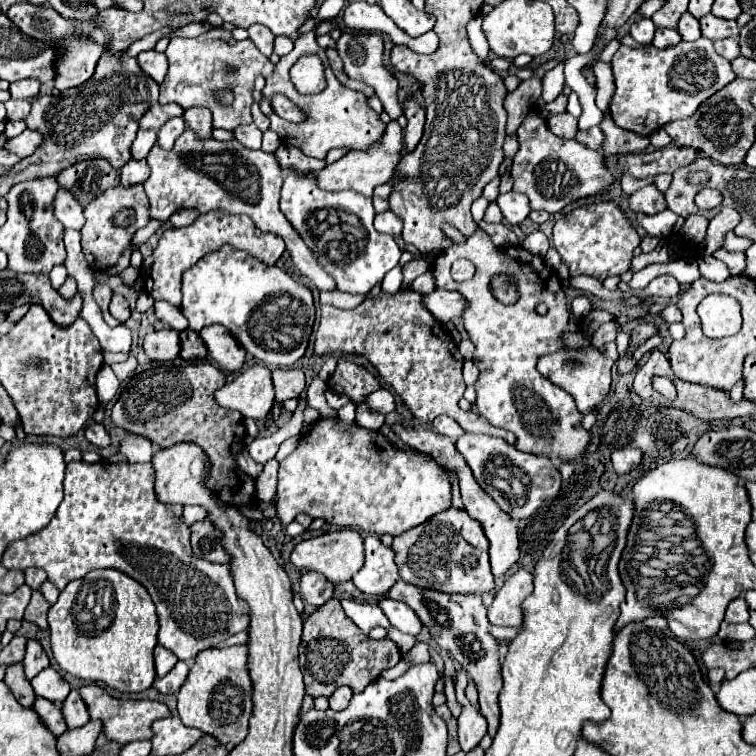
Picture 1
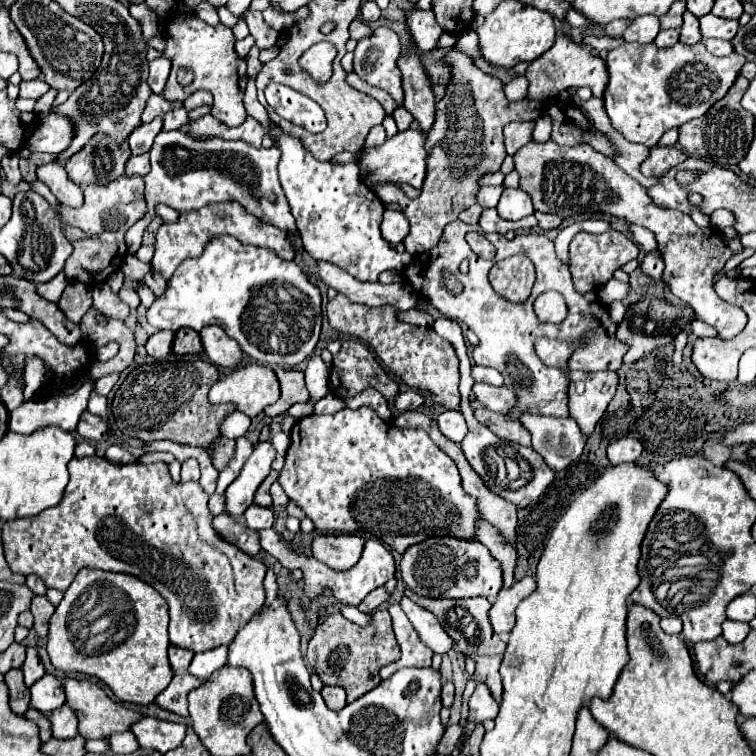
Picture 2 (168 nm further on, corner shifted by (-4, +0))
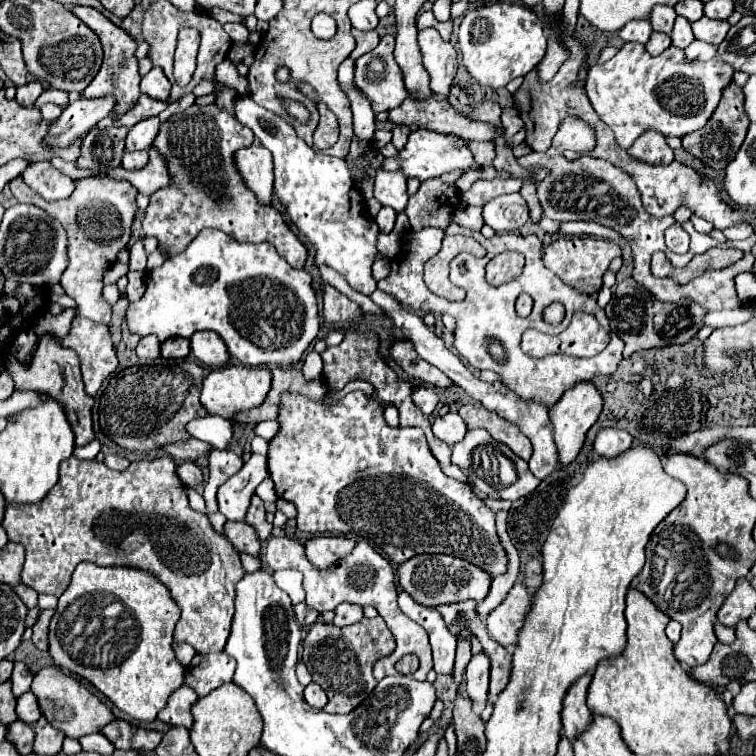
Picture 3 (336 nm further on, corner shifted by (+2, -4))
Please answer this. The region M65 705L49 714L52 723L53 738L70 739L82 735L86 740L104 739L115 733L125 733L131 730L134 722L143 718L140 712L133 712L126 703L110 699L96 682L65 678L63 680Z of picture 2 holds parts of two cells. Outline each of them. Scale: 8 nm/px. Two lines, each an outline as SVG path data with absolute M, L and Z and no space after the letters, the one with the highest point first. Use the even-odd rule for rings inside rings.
M65 678L63 680L65 692L65 704L72 707L77 713L78 732L86 740L104 739L115 733L125 733L131 730L134 722L143 718L140 712L133 712L127 708L126 703L121 703L116 699L110 699L96 682L88 680L79 680L78 678Z
M65 704L49 714L53 738L70 739L79 735L77 713Z

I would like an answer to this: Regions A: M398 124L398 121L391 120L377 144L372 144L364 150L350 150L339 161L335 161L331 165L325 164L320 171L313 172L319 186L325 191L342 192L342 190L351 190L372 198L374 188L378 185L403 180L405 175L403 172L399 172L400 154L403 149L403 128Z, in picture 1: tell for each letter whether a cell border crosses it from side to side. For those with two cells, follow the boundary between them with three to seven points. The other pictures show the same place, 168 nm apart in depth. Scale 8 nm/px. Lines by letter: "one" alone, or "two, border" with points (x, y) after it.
A: one

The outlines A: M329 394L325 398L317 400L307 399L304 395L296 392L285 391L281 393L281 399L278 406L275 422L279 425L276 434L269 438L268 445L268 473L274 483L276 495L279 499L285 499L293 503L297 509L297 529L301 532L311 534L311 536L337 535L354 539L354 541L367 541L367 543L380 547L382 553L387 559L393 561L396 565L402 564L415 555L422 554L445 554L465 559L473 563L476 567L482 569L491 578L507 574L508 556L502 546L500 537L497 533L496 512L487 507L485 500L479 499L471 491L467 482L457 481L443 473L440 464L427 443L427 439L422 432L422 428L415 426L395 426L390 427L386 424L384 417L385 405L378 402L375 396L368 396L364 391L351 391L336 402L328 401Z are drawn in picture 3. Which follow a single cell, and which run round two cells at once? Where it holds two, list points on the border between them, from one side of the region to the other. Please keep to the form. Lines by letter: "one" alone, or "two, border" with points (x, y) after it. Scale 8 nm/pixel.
A: one

